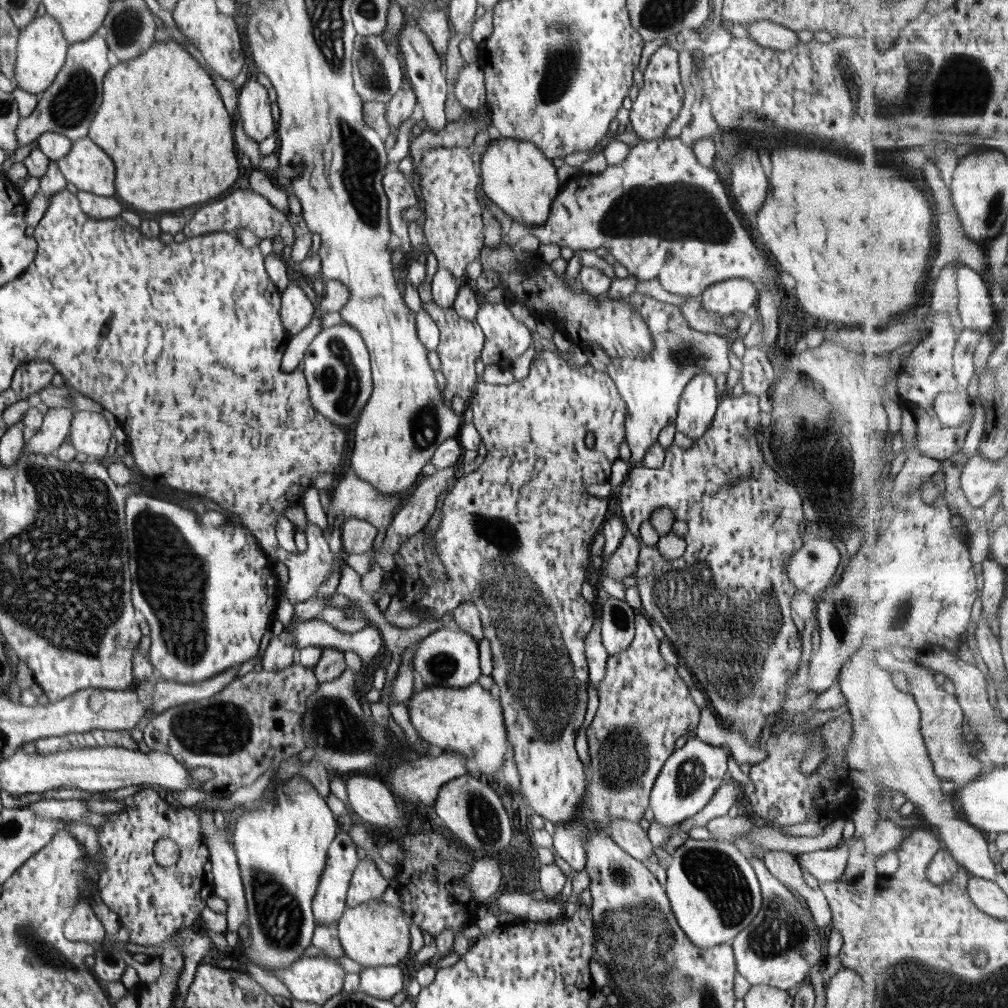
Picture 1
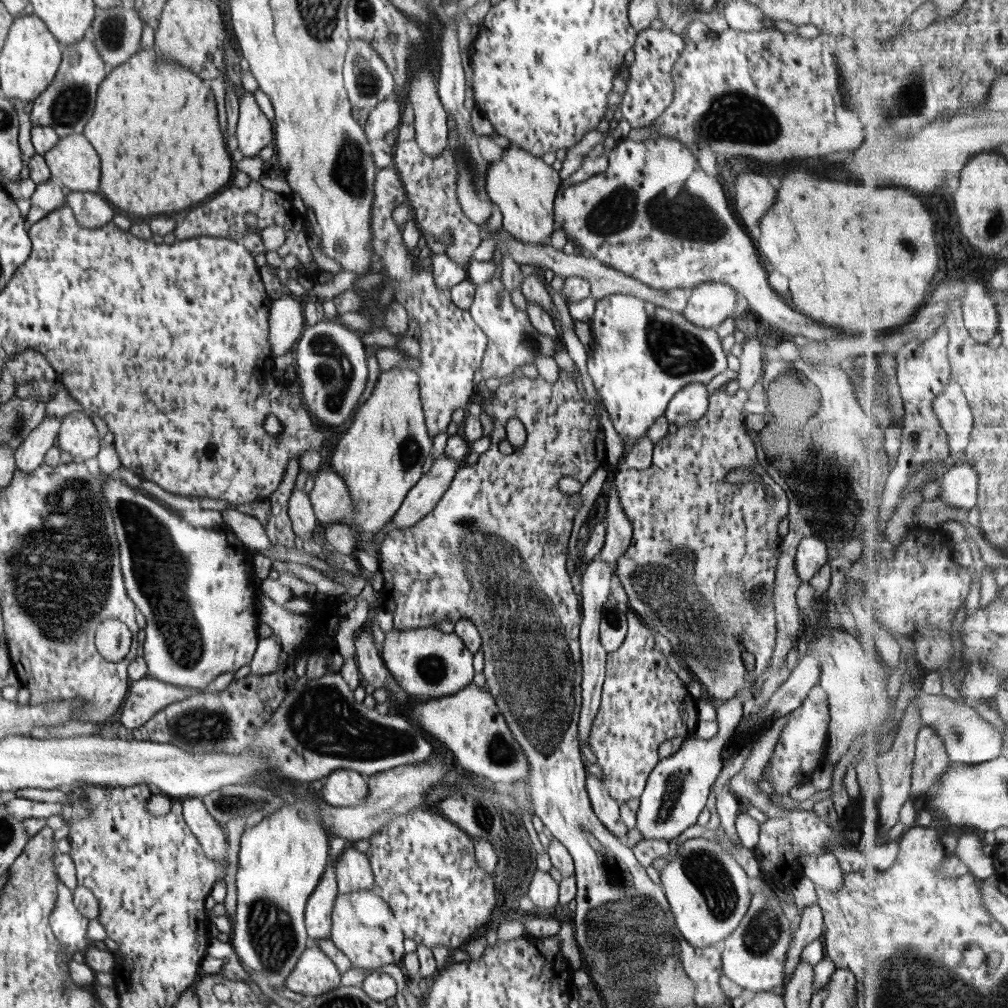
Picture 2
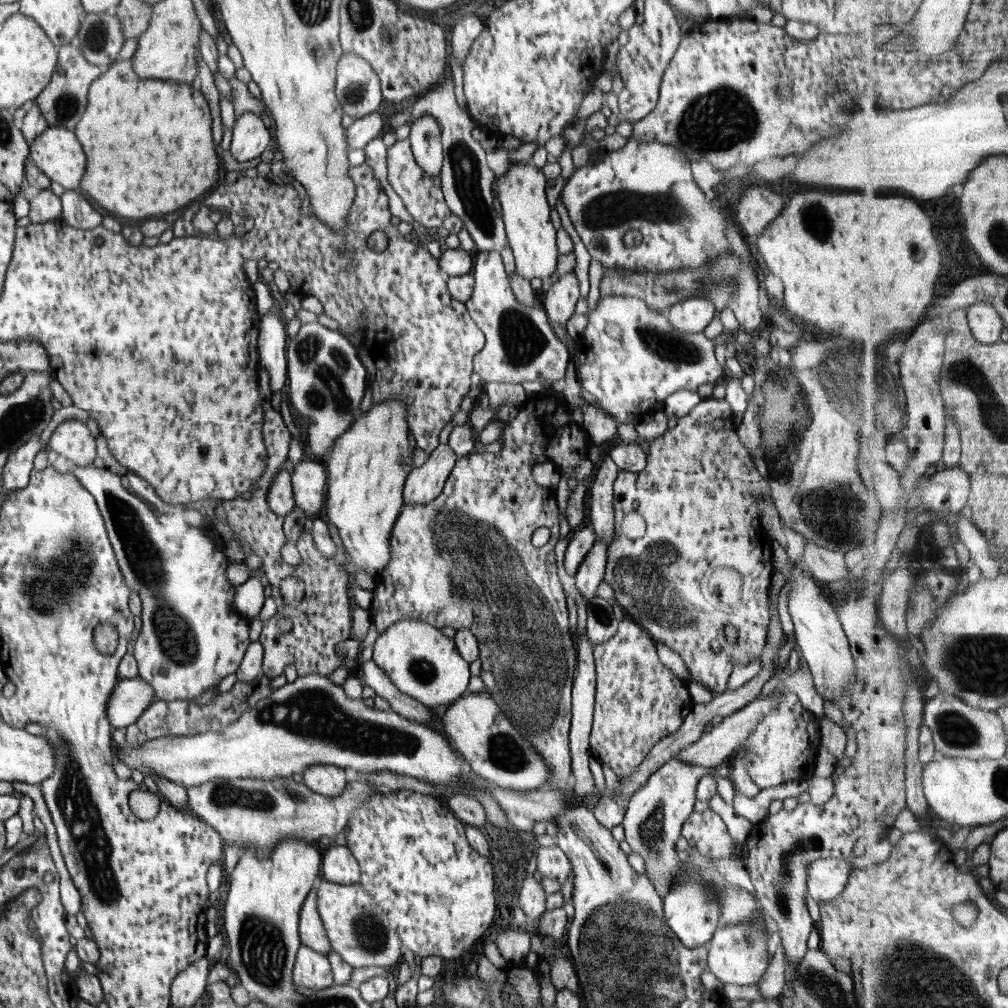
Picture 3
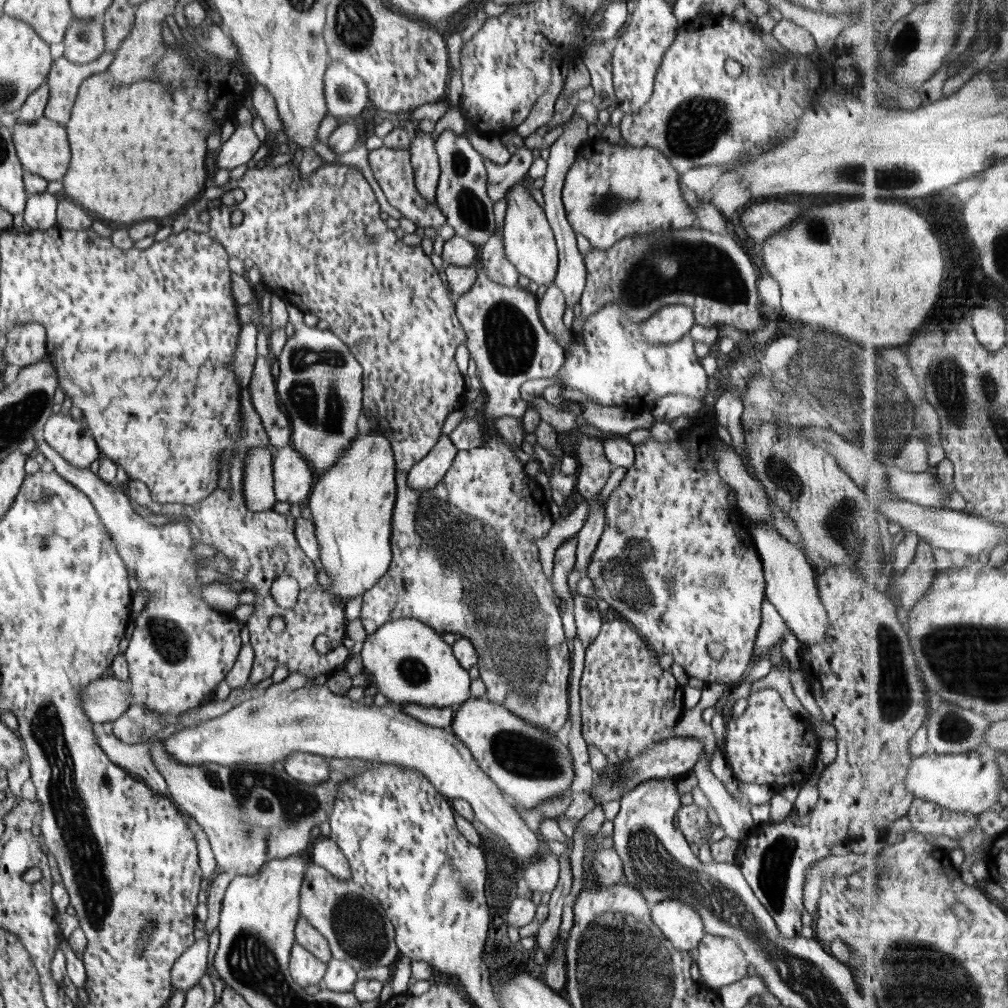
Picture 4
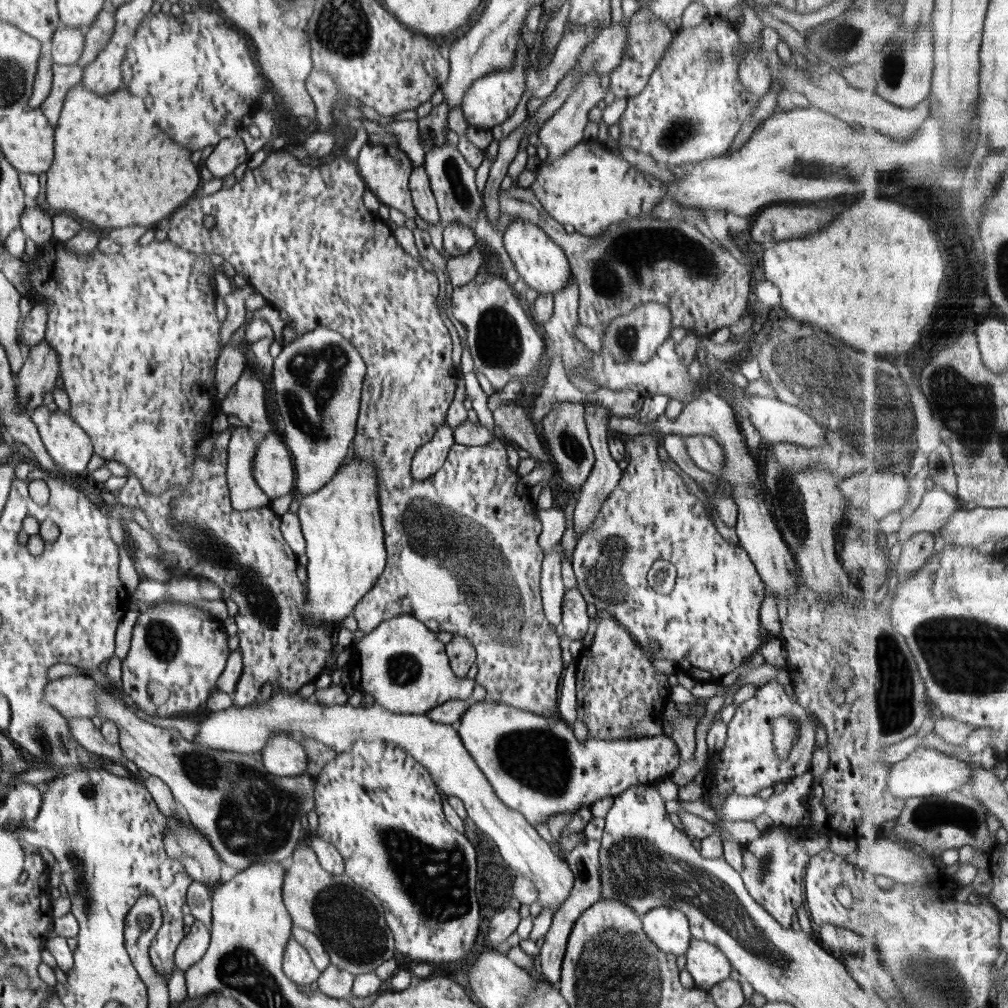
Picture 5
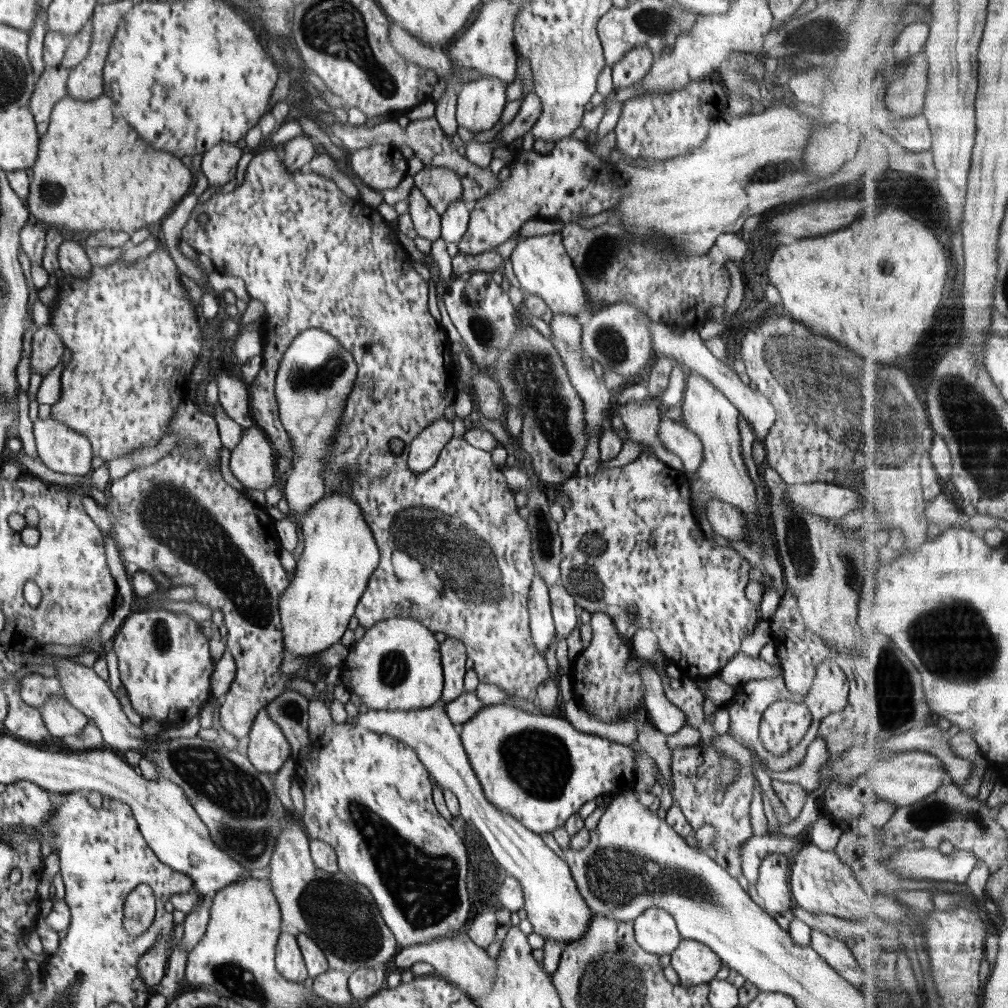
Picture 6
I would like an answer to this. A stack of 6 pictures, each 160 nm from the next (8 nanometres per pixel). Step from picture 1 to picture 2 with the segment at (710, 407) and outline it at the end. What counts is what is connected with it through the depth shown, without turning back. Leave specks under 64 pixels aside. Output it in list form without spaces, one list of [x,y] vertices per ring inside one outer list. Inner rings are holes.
[[[704,383],[687,384],[668,403],[665,417],[678,427],[698,422],[708,410],[709,394]]]

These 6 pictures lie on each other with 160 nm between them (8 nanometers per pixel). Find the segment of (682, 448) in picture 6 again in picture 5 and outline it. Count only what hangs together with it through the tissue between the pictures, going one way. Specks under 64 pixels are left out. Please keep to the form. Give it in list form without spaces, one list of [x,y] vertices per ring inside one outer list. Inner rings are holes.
[[[686,435],[682,436],[682,440],[694,465],[713,476],[720,475],[726,460],[724,460],[722,446],[717,444],[716,440],[705,435]]]

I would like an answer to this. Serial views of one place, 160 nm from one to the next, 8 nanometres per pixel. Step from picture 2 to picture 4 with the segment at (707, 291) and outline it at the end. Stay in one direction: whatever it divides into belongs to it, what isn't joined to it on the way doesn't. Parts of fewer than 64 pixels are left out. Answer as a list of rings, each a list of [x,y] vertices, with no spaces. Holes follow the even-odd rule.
[[[669,304],[639,323],[639,332],[648,343],[675,343],[684,335],[688,335],[694,325],[692,308]]]

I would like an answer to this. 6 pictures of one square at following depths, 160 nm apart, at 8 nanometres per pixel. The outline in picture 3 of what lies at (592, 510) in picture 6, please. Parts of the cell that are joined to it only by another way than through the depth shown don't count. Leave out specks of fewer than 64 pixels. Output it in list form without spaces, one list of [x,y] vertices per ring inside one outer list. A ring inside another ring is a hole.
[[[704,398],[690,414],[678,419],[676,426],[667,429],[665,435],[645,443],[646,467],[636,473],[620,471],[613,485],[615,537],[607,547],[607,563],[604,567],[604,581],[614,589],[617,603],[624,610],[626,617],[638,623],[654,640],[662,642],[668,648],[680,655],[691,673],[690,681],[696,681],[710,689],[713,694],[727,690],[728,679],[736,666],[746,666],[755,658],[761,658],[762,649],[767,645],[767,632],[770,624],[769,588],[774,572],[773,568],[773,543],[769,534],[761,526],[760,512],[756,501],[760,497],[771,497],[770,485],[758,474],[748,450],[740,442],[736,434],[737,419],[734,418],[730,404],[725,399]],[[726,626],[734,626],[738,630],[738,643],[728,643],[724,635]],[[712,640],[720,643],[720,652],[712,649]]]

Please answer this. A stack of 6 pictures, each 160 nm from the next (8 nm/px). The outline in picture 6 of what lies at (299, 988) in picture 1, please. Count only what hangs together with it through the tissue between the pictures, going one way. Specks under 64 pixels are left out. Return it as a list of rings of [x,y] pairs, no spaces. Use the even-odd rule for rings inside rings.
[[[288,928],[280,932],[276,941],[275,965],[283,978],[302,984],[309,976],[296,938],[296,933]]]

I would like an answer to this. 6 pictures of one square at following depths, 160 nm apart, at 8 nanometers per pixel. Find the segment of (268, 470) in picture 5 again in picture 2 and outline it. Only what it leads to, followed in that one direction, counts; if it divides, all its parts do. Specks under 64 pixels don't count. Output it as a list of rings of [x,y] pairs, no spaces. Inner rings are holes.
[[[326,470],[318,471],[314,477],[314,489],[310,492],[309,500],[318,522],[325,525],[348,521],[354,513],[354,506],[344,480]]]

